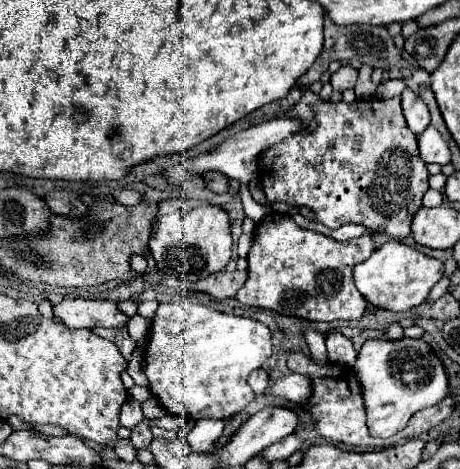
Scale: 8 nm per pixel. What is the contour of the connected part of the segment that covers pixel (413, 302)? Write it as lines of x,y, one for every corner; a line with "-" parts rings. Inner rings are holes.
387,241
385,245
375,249
375,253
367,261
355,265
353,277
359,293
367,299
367,303
377,309
403,313
427,299
431,287
443,277
443,263
439,259
423,255
413,247
407,247
401,241

